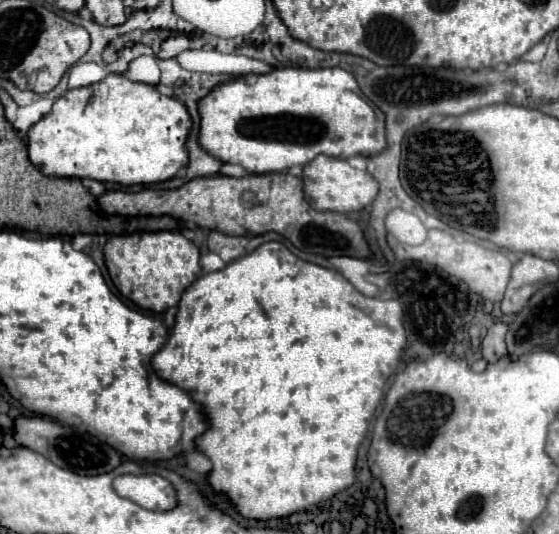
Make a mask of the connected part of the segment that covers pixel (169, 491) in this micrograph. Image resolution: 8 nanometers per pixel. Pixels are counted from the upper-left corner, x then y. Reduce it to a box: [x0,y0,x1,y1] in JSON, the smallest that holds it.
[114,475,176,511]

